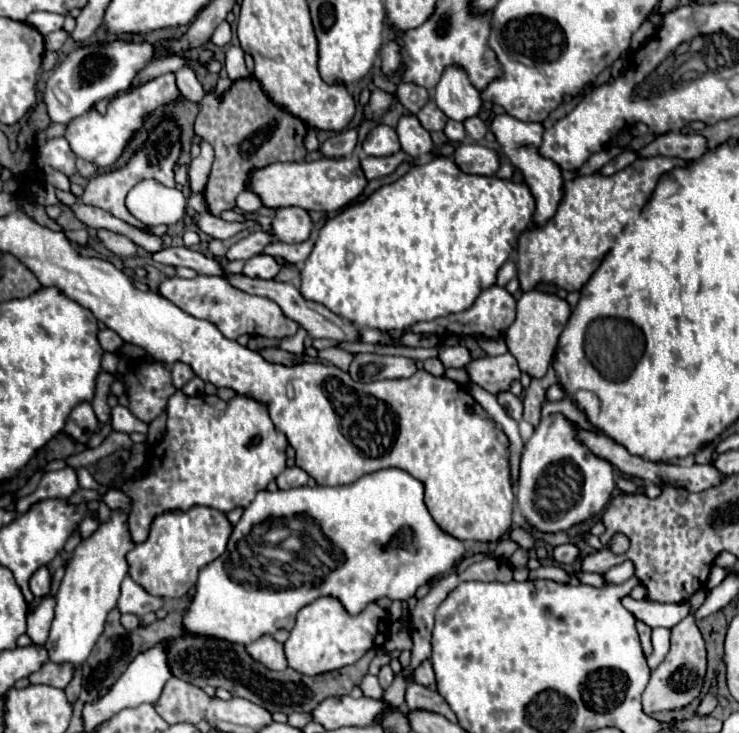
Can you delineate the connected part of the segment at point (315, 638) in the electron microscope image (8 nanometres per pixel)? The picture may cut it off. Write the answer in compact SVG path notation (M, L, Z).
M325 596L303 606L295 616L295 626L283 644L285 656L291 668L305 676L331 672L357 662L369 648L381 648L387 640L389 612L371 602L363 612L351 616L345 612L339 600Z

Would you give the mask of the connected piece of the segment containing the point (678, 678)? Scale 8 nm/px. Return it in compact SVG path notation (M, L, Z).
M701 588L691 598L693 604L691 614L671 628L671 648L665 660L651 672L651 680L643 692L643 710L647 714L661 710L681 710L701 696L705 672L707 672L707 650L705 650L705 640L693 620L693 612L703 604L703 600L705 600L705 588Z

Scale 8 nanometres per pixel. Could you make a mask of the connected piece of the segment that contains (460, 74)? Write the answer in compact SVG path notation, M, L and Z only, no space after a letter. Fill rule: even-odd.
M447 66L437 88L439 90L439 108L457 122L471 118L481 108L479 90L471 84L467 72L459 66Z

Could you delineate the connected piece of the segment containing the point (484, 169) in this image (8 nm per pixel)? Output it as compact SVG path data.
M467 142L455 150L453 160L467 174L495 176L501 164L501 154L495 148L477 142Z

